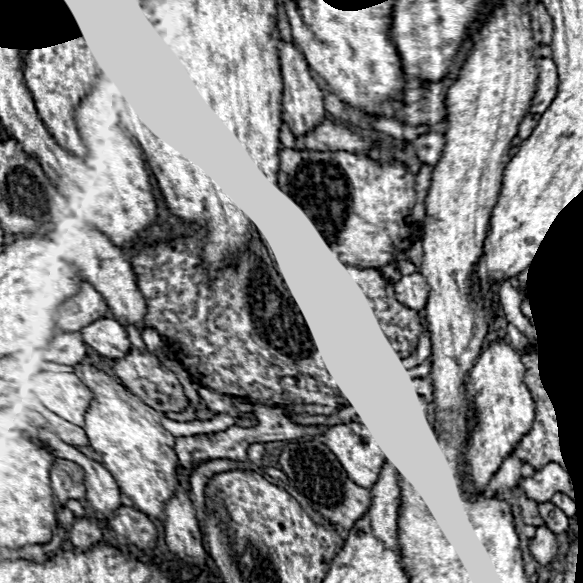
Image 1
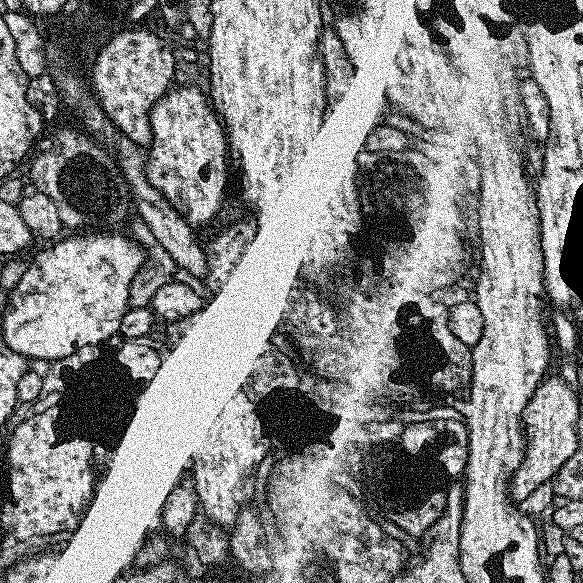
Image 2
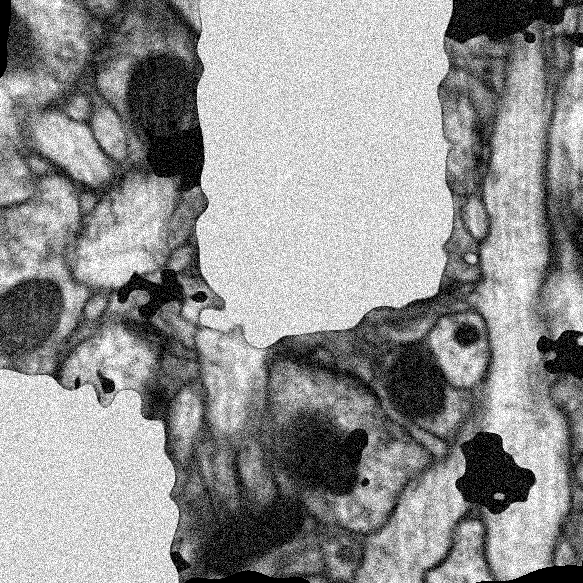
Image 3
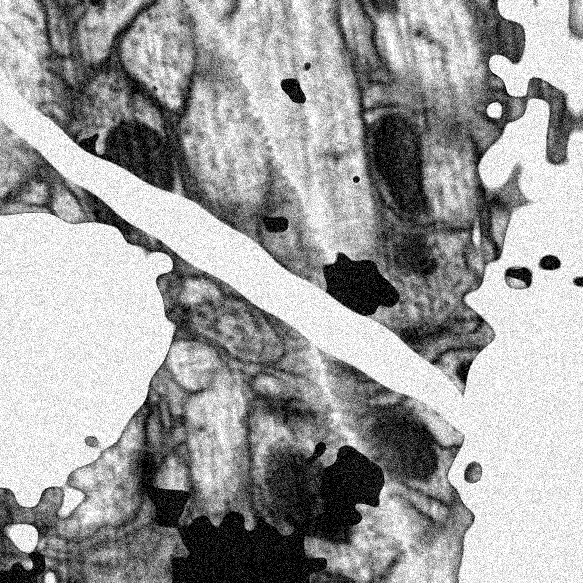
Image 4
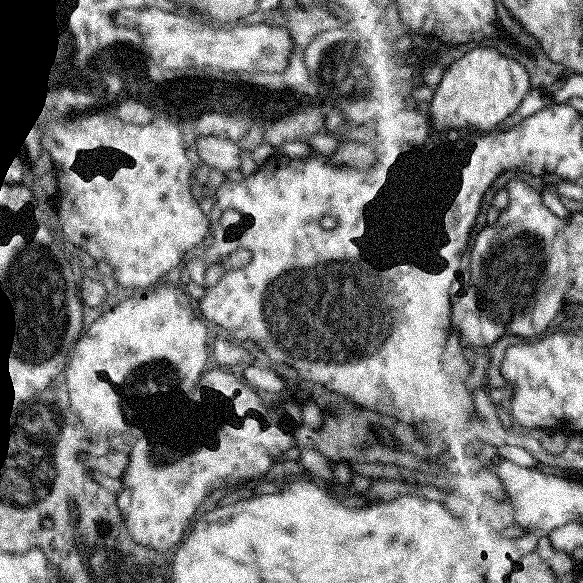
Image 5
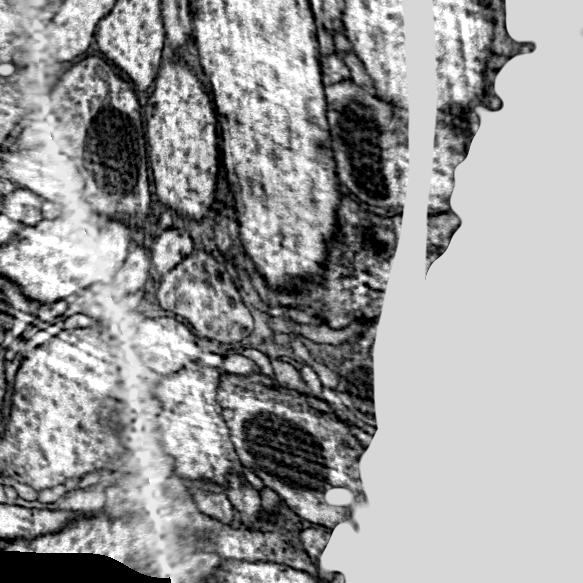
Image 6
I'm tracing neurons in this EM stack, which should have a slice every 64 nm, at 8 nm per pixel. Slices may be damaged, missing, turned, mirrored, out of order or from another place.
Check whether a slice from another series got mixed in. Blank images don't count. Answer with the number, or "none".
5

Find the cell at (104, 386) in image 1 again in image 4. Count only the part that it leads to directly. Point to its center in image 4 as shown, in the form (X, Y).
(220, 465)

